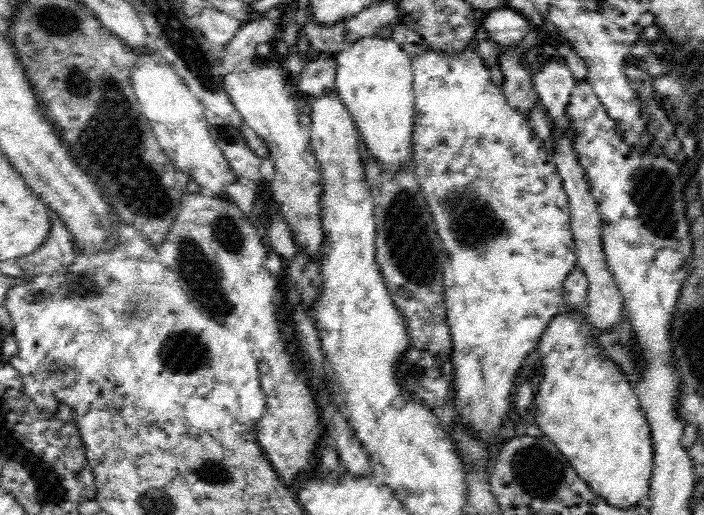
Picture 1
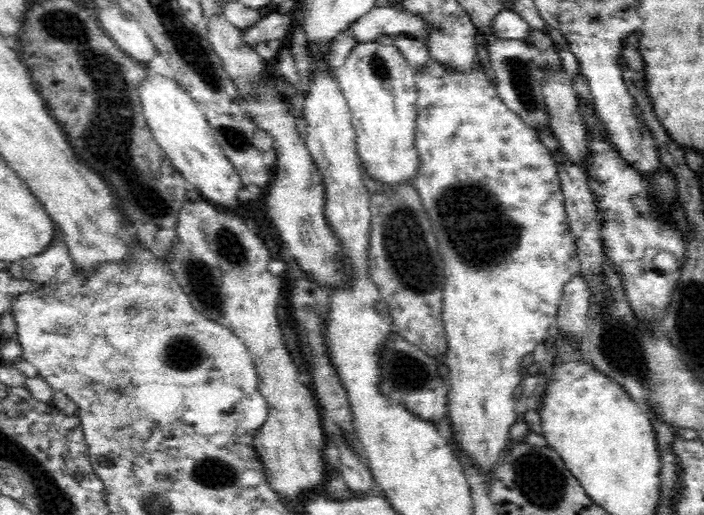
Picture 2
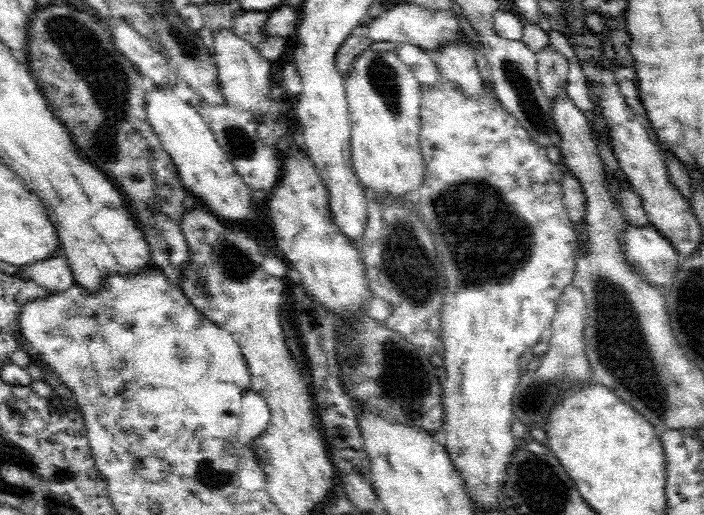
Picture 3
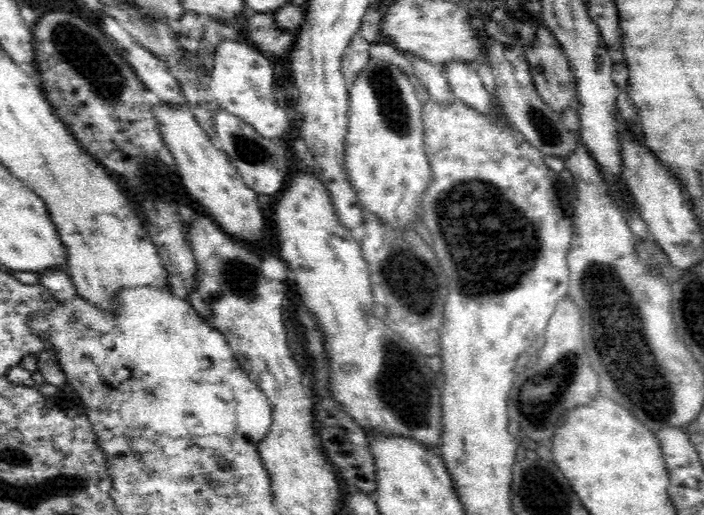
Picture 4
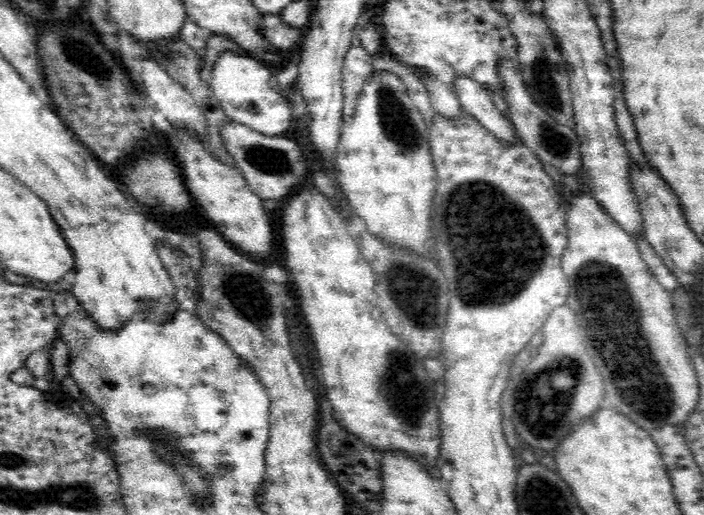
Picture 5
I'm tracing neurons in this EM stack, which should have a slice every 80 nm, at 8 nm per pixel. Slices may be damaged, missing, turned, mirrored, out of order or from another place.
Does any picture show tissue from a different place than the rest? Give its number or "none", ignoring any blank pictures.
none

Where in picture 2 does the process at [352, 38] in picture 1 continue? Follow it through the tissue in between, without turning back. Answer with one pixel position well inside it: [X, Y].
[381, 21]

